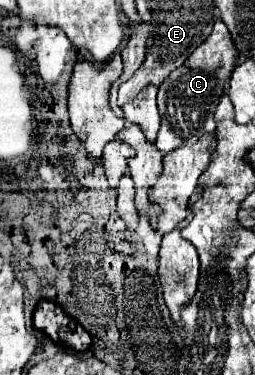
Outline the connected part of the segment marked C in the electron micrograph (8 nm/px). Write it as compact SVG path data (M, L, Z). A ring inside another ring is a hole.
M217 19L211 35L187 57L187 61L179 69L171 71L171 75L161 83L157 93L161 129L155 141L161 153L169 153L181 145L193 145L201 135L215 131L215 107L227 91L227 81L239 61L239 51L233 45L235 43L225 23Z

